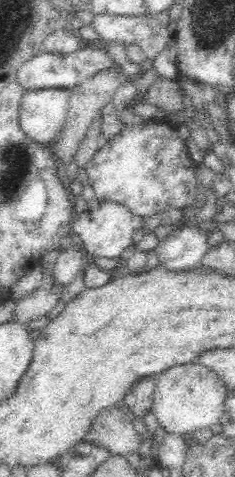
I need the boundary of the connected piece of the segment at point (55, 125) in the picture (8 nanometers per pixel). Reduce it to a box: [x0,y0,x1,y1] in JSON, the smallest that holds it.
[19,88,71,144]

